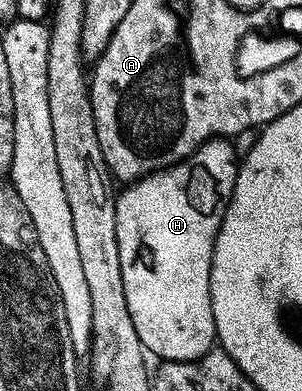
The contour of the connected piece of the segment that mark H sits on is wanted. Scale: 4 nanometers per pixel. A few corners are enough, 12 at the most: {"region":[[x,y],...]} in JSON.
{"region":[[225,139],[117,197],[141,344],[218,344],[209,280],[239,153]]}

